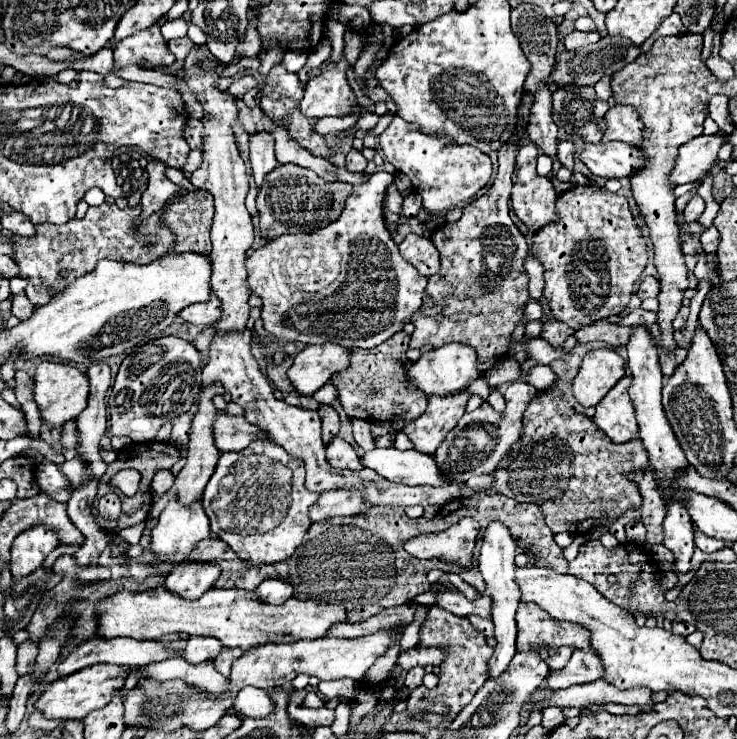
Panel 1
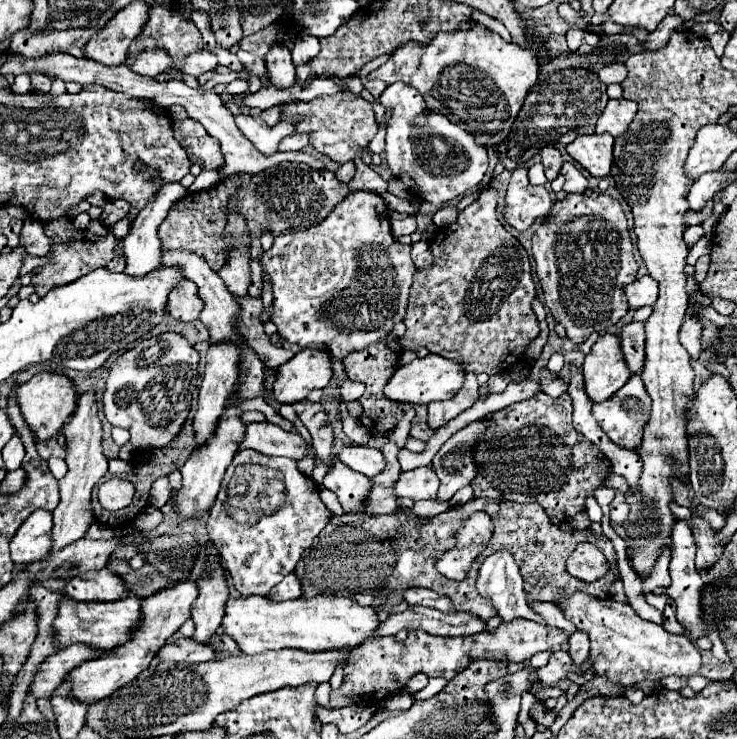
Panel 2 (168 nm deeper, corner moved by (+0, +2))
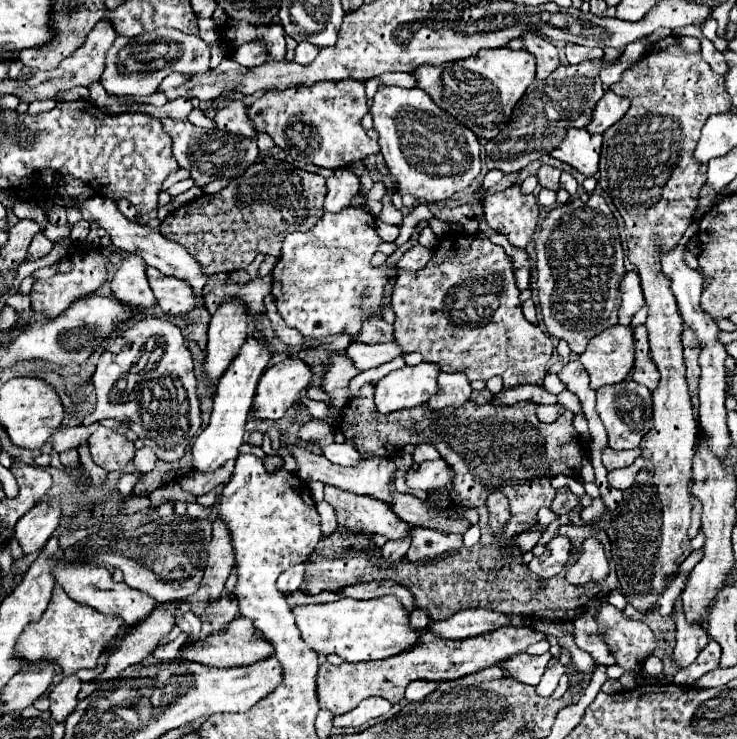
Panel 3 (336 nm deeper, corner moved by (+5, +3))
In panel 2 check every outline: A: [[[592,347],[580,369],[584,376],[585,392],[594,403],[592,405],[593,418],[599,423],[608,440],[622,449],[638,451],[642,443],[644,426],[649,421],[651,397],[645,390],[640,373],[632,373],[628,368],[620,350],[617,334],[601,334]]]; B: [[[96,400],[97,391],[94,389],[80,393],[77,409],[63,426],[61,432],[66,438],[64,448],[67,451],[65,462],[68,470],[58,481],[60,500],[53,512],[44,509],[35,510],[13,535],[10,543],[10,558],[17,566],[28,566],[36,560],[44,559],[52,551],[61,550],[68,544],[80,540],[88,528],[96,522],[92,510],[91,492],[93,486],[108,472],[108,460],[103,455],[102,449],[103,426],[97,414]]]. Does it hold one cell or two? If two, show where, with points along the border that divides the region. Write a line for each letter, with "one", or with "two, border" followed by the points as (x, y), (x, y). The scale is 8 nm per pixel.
A: two, border (632, 373), (611, 397), (594, 403)
B: two, border (52, 512), (51, 536), (53, 550)

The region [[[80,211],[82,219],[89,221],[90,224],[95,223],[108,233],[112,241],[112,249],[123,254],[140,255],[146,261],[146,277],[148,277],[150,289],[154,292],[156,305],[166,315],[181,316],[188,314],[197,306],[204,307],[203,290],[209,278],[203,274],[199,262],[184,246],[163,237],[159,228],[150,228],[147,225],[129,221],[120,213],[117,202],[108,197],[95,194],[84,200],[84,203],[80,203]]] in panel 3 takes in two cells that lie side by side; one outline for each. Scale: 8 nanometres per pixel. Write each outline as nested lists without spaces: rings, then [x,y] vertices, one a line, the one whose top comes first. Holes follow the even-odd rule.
[[[95,194],[89,199],[84,200],[84,203],[80,203],[80,211],[82,212],[82,219],[89,221],[90,224],[95,223],[108,233],[112,241],[112,249],[123,254],[134,253],[140,255],[146,261],[147,266],[158,269],[158,271],[165,275],[174,276],[177,279],[186,281],[193,289],[197,306],[204,307],[203,290],[209,278],[203,274],[203,269],[201,269],[199,262],[196,261],[195,257],[192,257],[192,254],[184,246],[163,237],[160,234],[159,228],[150,228],[147,225],[144,226],[141,223],[129,221],[120,213],[117,202],[108,199],[108,197],[100,197],[100,195]]]
[[[146,266],[146,277],[154,292],[156,305],[166,315],[181,316],[197,307],[196,296],[186,281],[165,275],[150,266]]]

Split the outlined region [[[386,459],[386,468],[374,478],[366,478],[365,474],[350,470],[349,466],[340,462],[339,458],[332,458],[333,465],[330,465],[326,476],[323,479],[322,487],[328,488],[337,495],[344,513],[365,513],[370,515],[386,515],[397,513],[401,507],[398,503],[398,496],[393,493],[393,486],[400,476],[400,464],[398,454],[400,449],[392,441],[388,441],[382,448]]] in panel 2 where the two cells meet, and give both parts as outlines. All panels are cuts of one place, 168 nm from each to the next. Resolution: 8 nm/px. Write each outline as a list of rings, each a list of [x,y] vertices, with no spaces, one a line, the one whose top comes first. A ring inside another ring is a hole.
[[[388,441],[381,448],[381,452],[385,455],[386,468],[372,478],[368,498],[365,498],[360,513],[386,515],[397,513],[397,510],[401,509],[398,496],[393,493],[393,486],[402,472],[398,464],[400,449],[394,442]]]
[[[332,458],[333,465],[330,465],[326,476],[323,479],[322,487],[328,488],[337,495],[344,513],[360,513],[363,508],[365,498],[368,498],[369,490],[371,489],[372,479],[366,478],[365,474],[357,473],[355,470],[350,470],[349,466],[340,462],[339,458]]]

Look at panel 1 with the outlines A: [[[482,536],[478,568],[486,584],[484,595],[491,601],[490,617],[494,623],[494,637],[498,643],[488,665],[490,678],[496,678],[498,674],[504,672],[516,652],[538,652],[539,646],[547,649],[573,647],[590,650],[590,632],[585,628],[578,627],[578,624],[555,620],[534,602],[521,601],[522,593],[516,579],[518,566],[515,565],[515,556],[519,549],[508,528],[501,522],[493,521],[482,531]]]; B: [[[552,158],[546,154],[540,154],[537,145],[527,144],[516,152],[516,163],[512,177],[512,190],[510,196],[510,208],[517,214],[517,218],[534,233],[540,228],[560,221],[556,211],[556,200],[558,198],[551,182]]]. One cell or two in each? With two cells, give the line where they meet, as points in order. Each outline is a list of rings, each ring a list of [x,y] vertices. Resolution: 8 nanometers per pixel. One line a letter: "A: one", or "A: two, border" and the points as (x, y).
A: two, border (521, 601), (515, 613), (516, 651)
B: two, border (540, 154), (535, 162), (536, 172), (539, 175), (549, 177)

